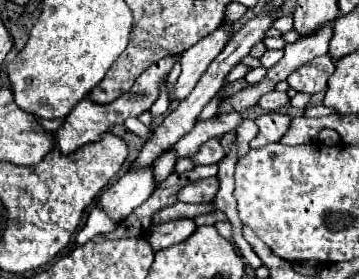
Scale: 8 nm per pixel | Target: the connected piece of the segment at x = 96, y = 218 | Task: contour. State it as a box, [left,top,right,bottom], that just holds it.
[75,205,117,245]

